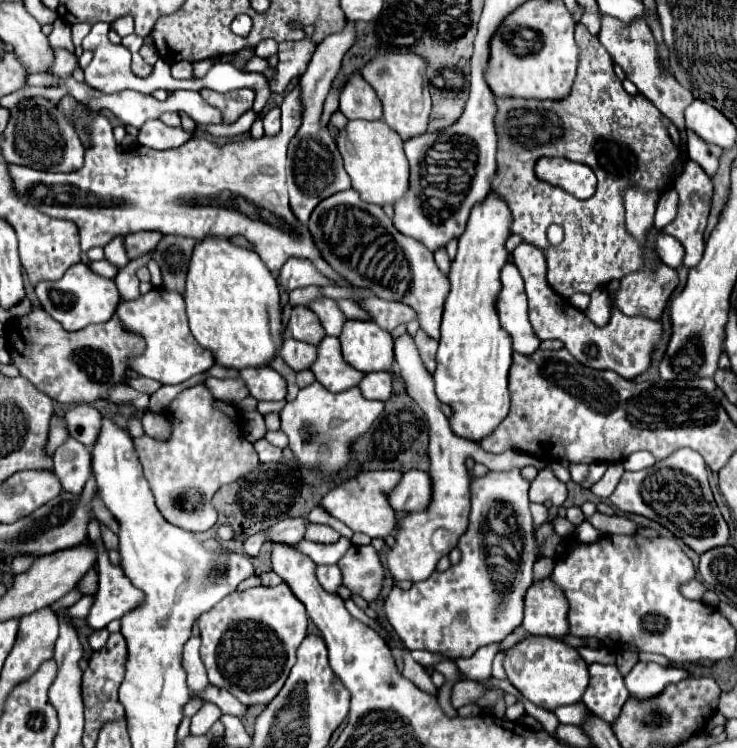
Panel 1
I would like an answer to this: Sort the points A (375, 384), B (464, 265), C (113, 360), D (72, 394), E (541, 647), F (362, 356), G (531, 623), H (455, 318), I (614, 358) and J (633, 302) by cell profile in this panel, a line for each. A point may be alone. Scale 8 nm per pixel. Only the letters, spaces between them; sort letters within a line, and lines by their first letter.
A
B H
C D
E
F
G
I
J

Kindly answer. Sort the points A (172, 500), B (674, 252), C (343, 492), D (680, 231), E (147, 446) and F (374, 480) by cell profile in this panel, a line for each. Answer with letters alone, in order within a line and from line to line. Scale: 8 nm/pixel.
A E
B
C F
D

